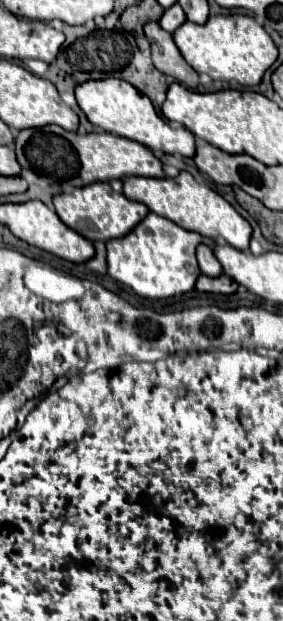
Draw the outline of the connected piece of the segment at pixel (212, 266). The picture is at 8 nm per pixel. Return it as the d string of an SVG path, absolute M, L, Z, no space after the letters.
M203 243L197 247L197 261L199 261L199 269L203 275L209 275L209 277L221 275L221 263L215 259L213 251Z

